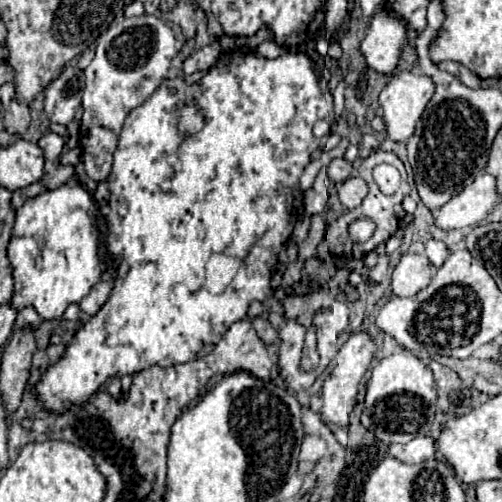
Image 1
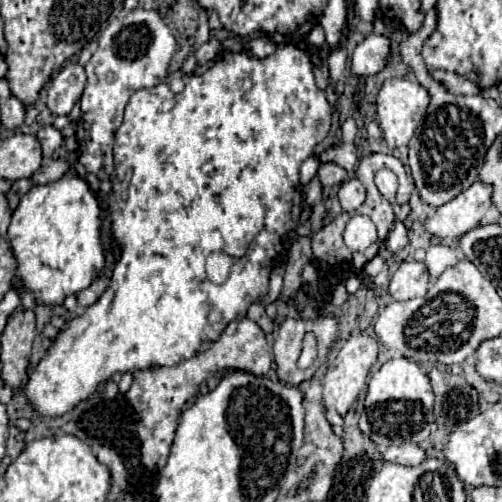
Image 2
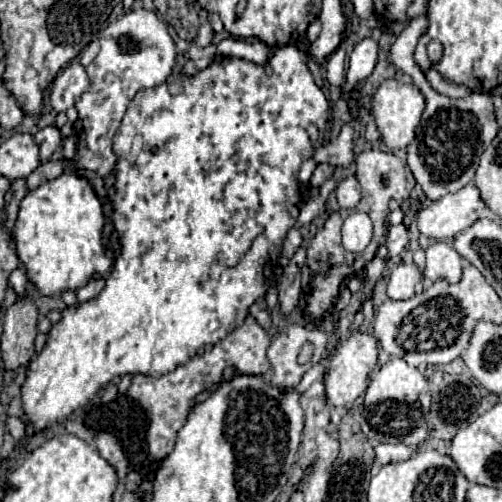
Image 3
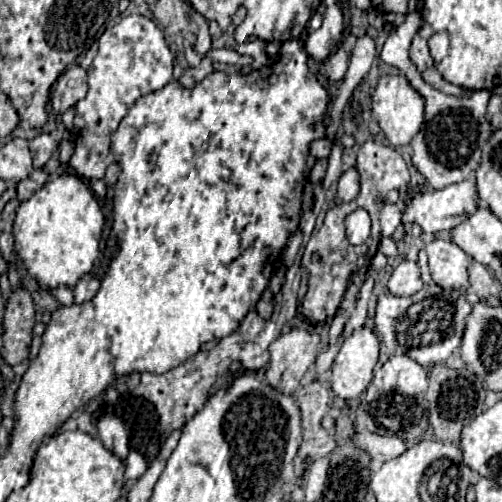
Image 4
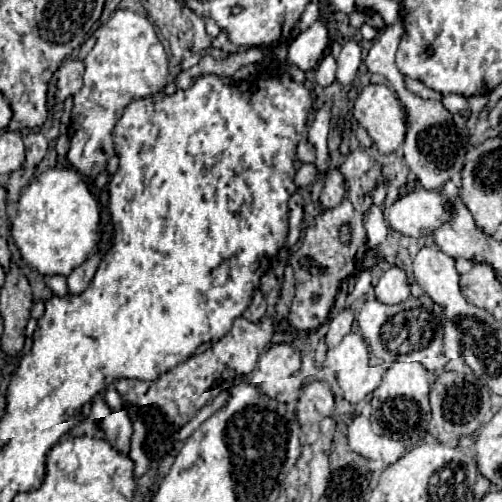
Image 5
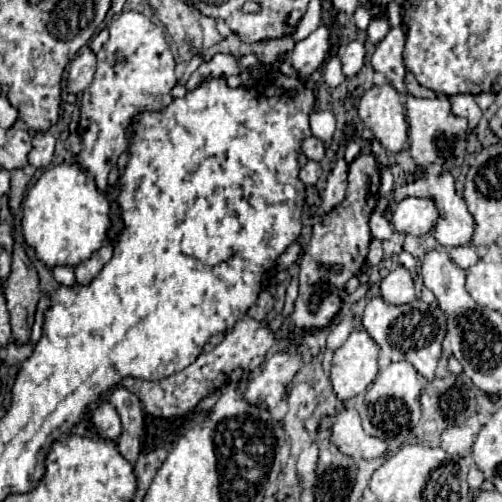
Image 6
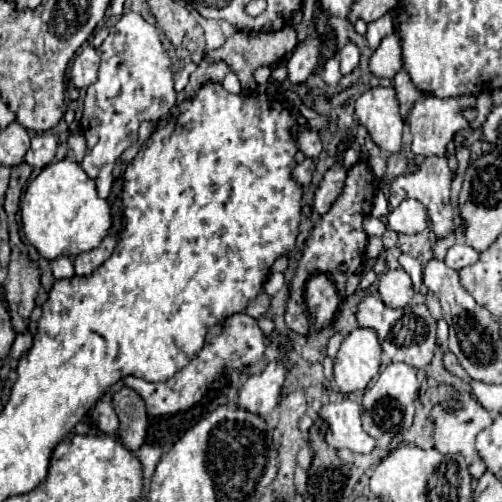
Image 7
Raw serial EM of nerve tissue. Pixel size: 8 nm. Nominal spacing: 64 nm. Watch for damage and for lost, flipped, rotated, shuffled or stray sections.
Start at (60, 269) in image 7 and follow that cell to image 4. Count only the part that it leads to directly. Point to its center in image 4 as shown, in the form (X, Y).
(64, 294)

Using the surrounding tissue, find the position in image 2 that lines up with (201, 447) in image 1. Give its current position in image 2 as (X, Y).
(201, 441)

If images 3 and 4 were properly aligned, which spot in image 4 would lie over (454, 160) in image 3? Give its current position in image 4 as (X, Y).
(457, 155)

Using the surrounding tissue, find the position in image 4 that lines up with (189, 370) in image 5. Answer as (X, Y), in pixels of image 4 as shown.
(200, 364)

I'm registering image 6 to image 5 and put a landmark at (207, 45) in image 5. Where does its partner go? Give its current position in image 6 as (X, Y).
(215, 44)

